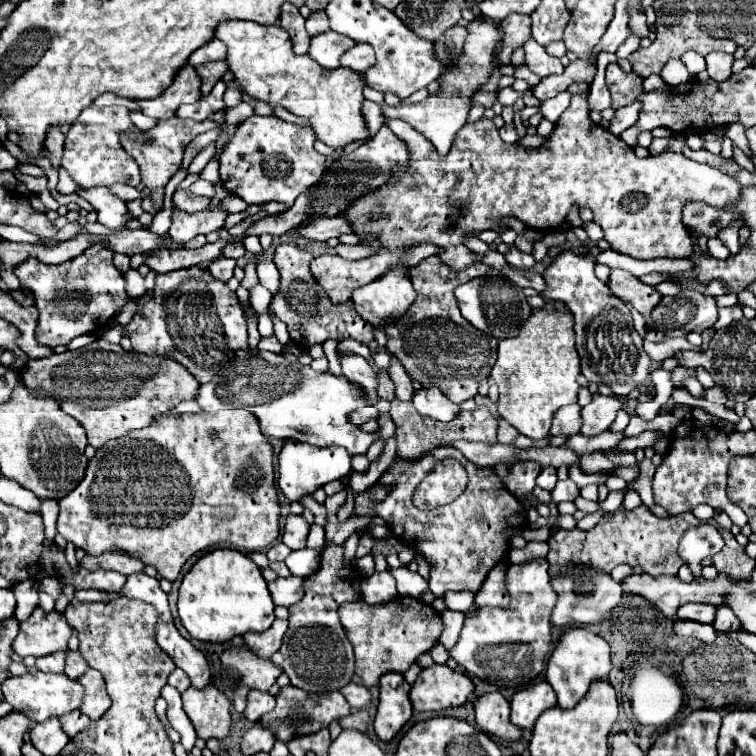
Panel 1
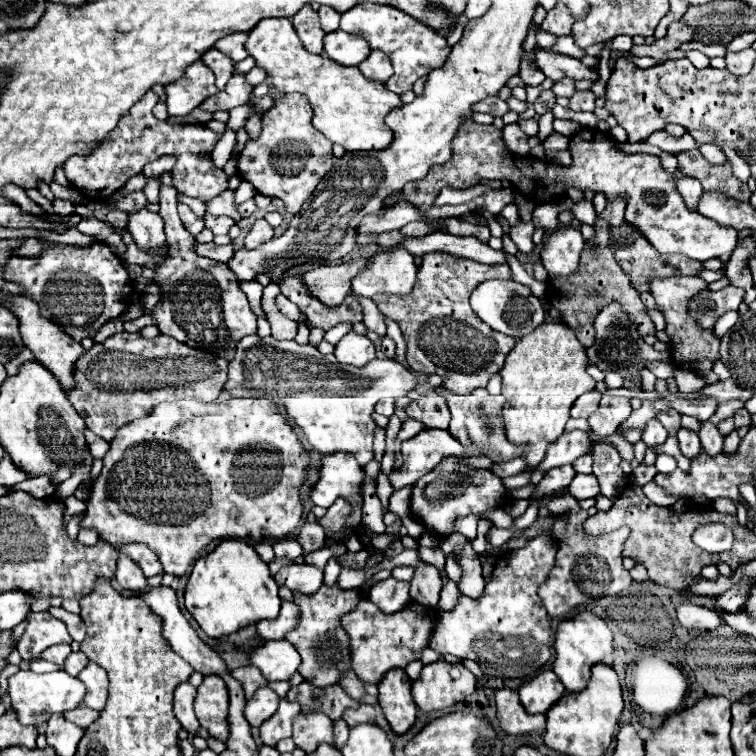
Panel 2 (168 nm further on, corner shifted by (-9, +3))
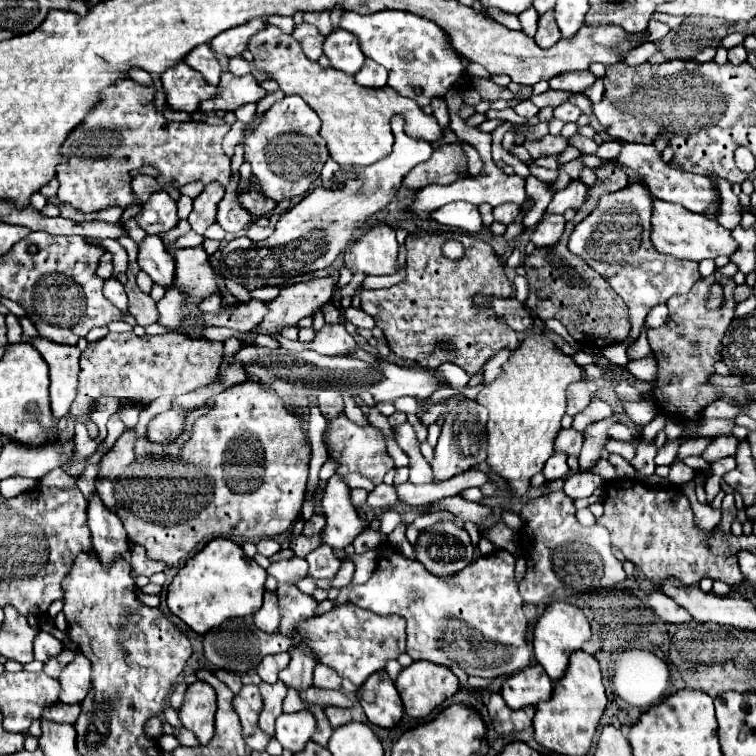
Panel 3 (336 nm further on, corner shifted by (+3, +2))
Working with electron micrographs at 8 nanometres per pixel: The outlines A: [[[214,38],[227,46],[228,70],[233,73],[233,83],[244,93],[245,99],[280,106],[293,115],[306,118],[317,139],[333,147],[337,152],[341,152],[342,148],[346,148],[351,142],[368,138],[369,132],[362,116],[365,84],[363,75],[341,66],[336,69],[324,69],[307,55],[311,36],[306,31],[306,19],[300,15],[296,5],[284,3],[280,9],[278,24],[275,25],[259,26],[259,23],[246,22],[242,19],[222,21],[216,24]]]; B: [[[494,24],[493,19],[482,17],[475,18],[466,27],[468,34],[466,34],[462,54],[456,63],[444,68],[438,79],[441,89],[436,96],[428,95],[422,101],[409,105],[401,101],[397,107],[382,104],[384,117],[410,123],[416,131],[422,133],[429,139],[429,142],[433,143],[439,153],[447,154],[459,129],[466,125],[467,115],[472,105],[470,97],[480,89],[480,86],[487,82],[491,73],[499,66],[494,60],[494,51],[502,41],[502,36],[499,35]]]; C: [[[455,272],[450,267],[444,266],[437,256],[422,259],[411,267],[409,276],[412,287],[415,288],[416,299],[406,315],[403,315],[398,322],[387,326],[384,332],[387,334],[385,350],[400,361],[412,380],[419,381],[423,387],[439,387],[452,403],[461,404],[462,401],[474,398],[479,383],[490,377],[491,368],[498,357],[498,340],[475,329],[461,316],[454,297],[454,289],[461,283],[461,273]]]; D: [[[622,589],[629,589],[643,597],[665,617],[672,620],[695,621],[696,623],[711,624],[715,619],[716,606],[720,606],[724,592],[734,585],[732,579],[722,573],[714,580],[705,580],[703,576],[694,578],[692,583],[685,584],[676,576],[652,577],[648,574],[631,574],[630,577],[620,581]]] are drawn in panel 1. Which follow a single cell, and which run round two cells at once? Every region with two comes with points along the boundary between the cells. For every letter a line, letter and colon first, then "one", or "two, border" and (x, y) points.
A: two, border (277, 24), (288, 34), (292, 50), (299, 55), (306, 55)
B: one
C: one
D: two, border (715, 606), (705, 602), (687, 602), (675, 611), (673, 617)

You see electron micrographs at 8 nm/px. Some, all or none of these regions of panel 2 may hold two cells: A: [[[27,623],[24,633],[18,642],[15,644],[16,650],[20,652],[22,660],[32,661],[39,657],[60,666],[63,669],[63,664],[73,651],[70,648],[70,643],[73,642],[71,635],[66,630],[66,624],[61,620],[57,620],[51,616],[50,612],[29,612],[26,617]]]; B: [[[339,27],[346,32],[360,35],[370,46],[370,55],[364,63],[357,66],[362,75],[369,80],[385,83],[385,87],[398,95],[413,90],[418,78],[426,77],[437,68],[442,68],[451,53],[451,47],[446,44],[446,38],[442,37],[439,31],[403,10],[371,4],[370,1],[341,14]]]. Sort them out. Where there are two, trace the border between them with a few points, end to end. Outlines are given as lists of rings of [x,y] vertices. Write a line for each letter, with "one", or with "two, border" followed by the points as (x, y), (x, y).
A: two, border (69, 645), (63, 642), (56, 643), (51, 645), (41, 656)
B: two, border (371, 50), (380, 50), (391, 64), (393, 73), (384, 82)

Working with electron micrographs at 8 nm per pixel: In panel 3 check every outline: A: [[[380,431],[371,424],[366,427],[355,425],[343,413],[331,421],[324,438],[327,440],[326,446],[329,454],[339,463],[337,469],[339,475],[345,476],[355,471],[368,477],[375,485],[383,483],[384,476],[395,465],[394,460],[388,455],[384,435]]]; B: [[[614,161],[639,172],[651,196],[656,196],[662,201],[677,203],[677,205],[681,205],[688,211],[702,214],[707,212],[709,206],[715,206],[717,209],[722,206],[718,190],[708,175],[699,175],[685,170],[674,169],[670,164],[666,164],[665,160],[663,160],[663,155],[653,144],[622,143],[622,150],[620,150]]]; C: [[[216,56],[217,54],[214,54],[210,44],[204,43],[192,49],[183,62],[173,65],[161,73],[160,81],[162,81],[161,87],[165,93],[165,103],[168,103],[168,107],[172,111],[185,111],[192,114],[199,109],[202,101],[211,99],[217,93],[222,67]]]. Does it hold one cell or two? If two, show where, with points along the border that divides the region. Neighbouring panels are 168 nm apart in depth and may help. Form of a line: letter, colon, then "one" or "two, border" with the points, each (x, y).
A: one
B: one
C: two, border (183, 62), (185, 61), (193, 69), (197, 70), (209, 84), (216, 86)

